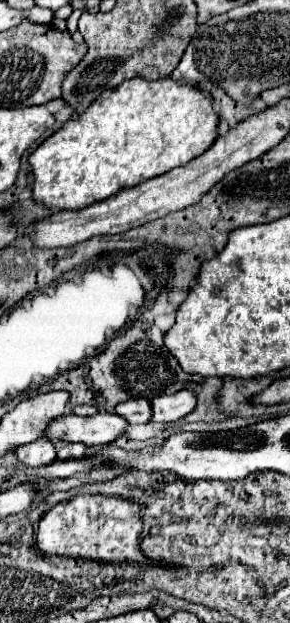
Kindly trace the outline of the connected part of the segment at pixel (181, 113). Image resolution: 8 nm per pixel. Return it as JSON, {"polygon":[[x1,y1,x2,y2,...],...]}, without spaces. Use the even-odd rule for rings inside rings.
{"polygon":[[143,77,127,79,115,89,103,91,87,109,87,113,77,115,65,123,65,127,43,141,35,153,31,153,29,163,35,175,33,199,49,209,83,209,97,201,109,199,121,189,141,185,153,177,167,173,169,169,181,167,187,161,203,155,217,139,219,115,211,105,211,99,189,81,179,79,155,79,145,81]]}

